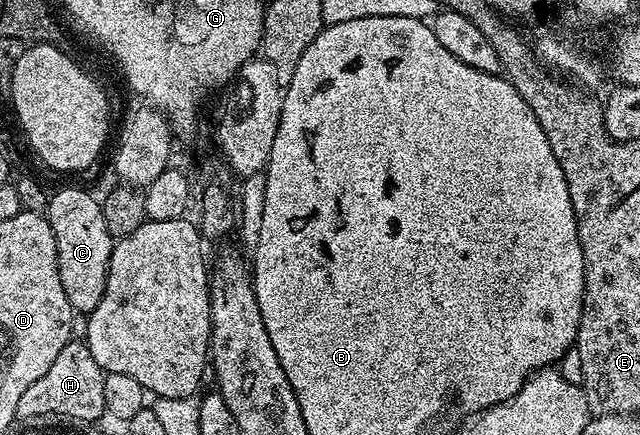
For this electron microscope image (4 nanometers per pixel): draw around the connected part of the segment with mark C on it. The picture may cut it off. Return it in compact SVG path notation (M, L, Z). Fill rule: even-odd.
M66 186L50 194L45 216L48 224L52 224L52 232L56 232L56 252L64 296L68 296L68 304L72 304L74 312L90 315L104 296L108 264L115 244L115 239L108 232L108 224L104 224L102 203L78 186Z

